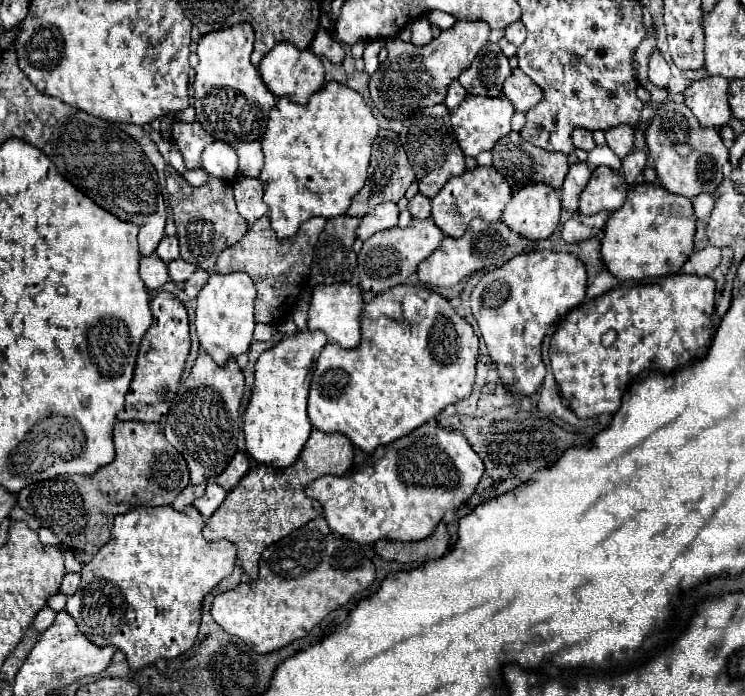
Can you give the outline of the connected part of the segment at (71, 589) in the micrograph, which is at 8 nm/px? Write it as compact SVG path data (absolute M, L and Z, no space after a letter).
M66 573L60 591L66 595L72 595L72 593L76 593L78 585L80 585L80 573Z

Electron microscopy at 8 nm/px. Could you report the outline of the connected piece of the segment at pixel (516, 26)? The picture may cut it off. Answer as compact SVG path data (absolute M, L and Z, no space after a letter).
M514 21L514 23L510 23L508 27L506 27L506 35L504 35L510 43L514 43L516 47L526 39L526 29L524 29L524 25L522 25L522 21Z

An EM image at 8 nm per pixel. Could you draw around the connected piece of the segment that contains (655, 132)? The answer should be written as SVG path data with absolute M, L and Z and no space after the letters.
M670 93L657 106L656 115L646 129L646 145L654 157L654 169L662 187L670 193L696 197L700 193L714 193L722 183L722 167L728 161L728 149L720 139L718 129L702 127L694 113L686 107L682 93Z

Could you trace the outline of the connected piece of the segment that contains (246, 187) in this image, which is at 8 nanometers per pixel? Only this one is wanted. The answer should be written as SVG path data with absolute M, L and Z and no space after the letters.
M242 177L232 183L238 213L252 225L258 217L268 215L268 209L262 201L262 181L260 177Z

